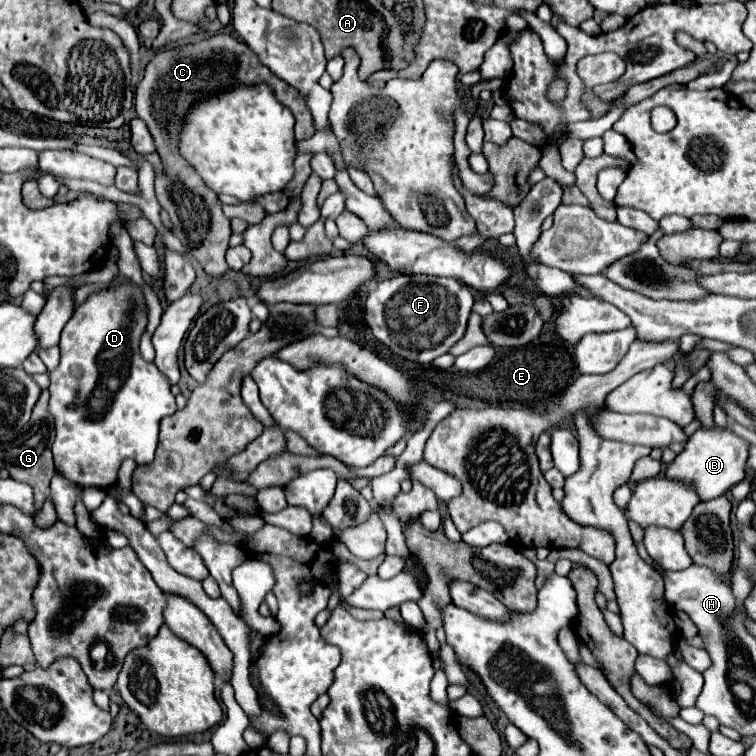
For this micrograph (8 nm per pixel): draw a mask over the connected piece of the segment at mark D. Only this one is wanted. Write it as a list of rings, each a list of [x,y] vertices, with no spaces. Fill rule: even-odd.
[[[126,280],[118,286],[90,294],[74,312],[72,320],[66,324],[60,336],[60,366],[50,372],[50,412],[56,422],[56,440],[52,446],[56,472],[68,476],[78,488],[78,500],[74,506],[76,526],[86,538],[102,540],[104,532],[90,524],[90,514],[82,502],[82,490],[86,488],[112,488],[118,480],[118,468],[126,458],[132,458],[136,466],[150,464],[154,460],[154,450],[158,446],[160,420],[176,412],[174,394],[170,392],[170,382],[152,362],[144,362],[140,356],[140,338],[148,324],[148,306],[144,300],[144,290],[140,284]]]

